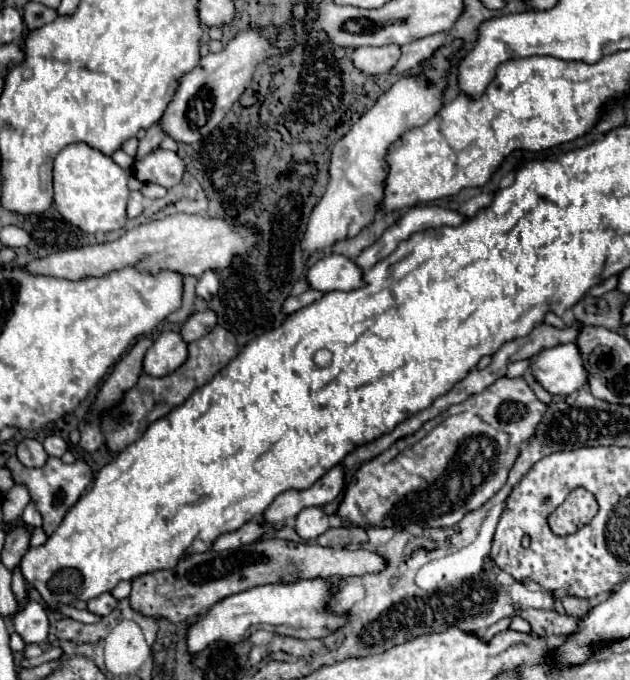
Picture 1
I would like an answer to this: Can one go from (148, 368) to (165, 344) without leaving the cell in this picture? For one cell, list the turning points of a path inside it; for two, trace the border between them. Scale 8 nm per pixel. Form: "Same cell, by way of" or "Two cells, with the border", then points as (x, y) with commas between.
Same cell, by way of (158, 367)

